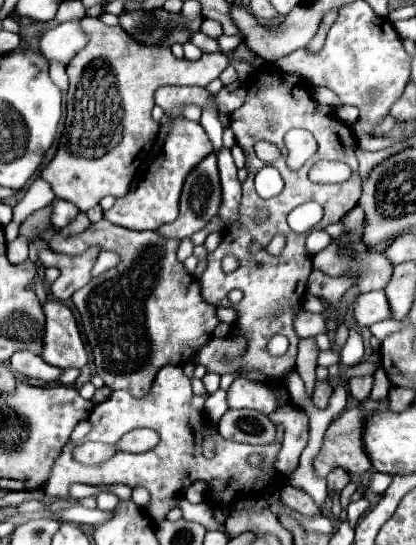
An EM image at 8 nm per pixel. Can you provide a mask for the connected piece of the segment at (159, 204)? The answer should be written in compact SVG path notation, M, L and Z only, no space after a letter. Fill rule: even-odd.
M178 118L170 122L168 136L162 146L162 154L154 158L154 162L147 168L142 182L134 192L128 192L126 196L118 198L116 204L104 212L104 218L110 220L116 226L130 228L130 230L156 230L158 226L176 220L178 216L178 198L180 190L186 178L186 172L190 172L206 154L212 152L212 142L206 134L206 130L192 120Z

